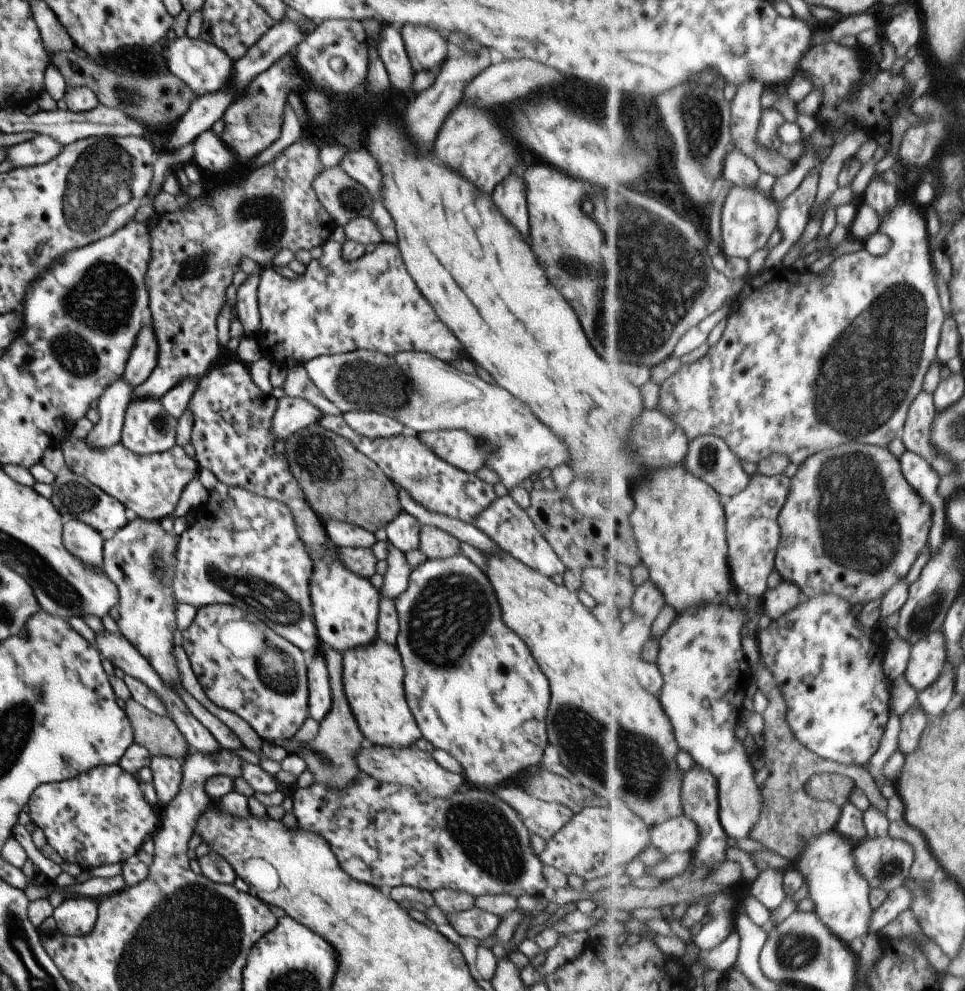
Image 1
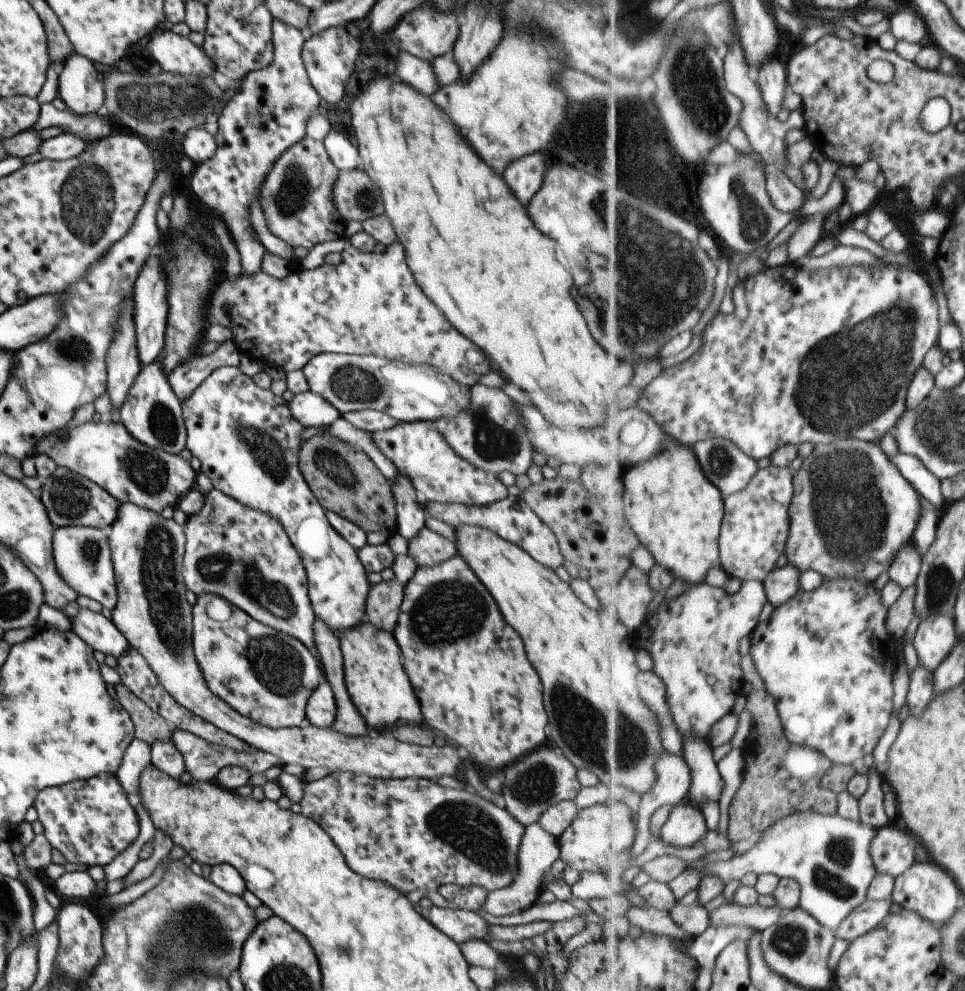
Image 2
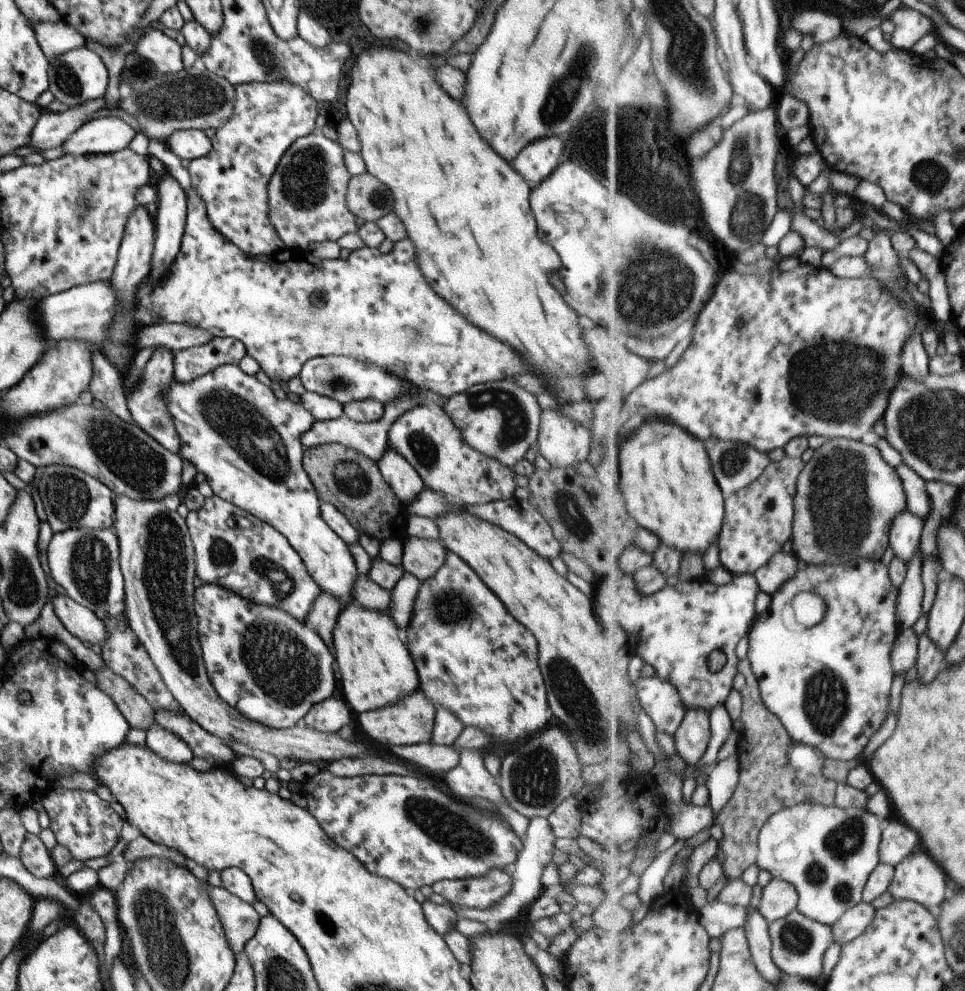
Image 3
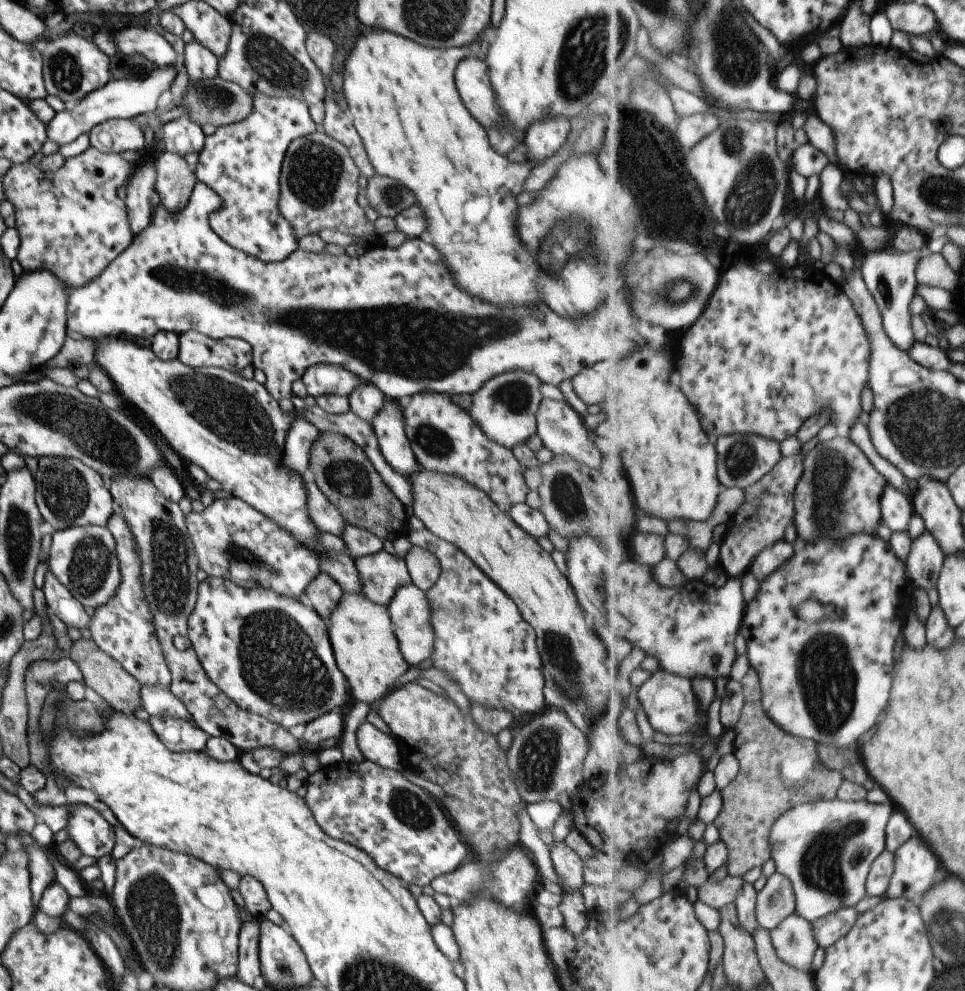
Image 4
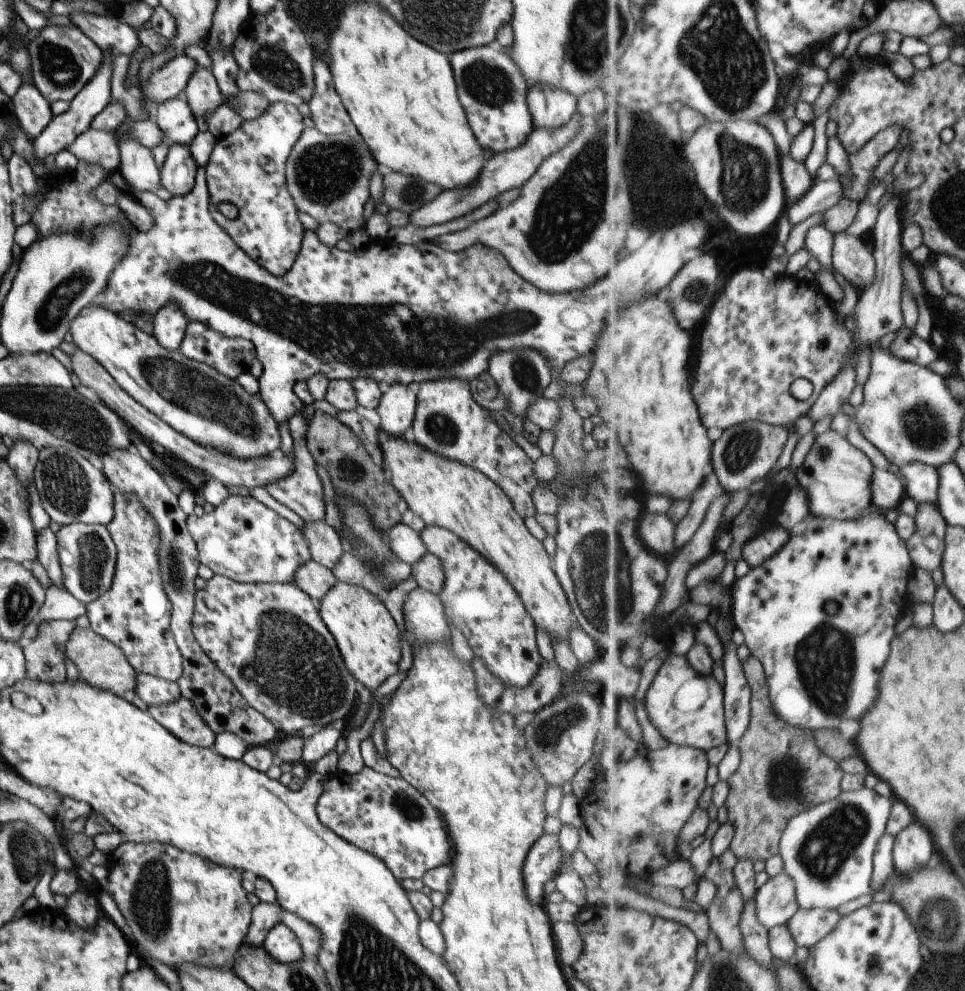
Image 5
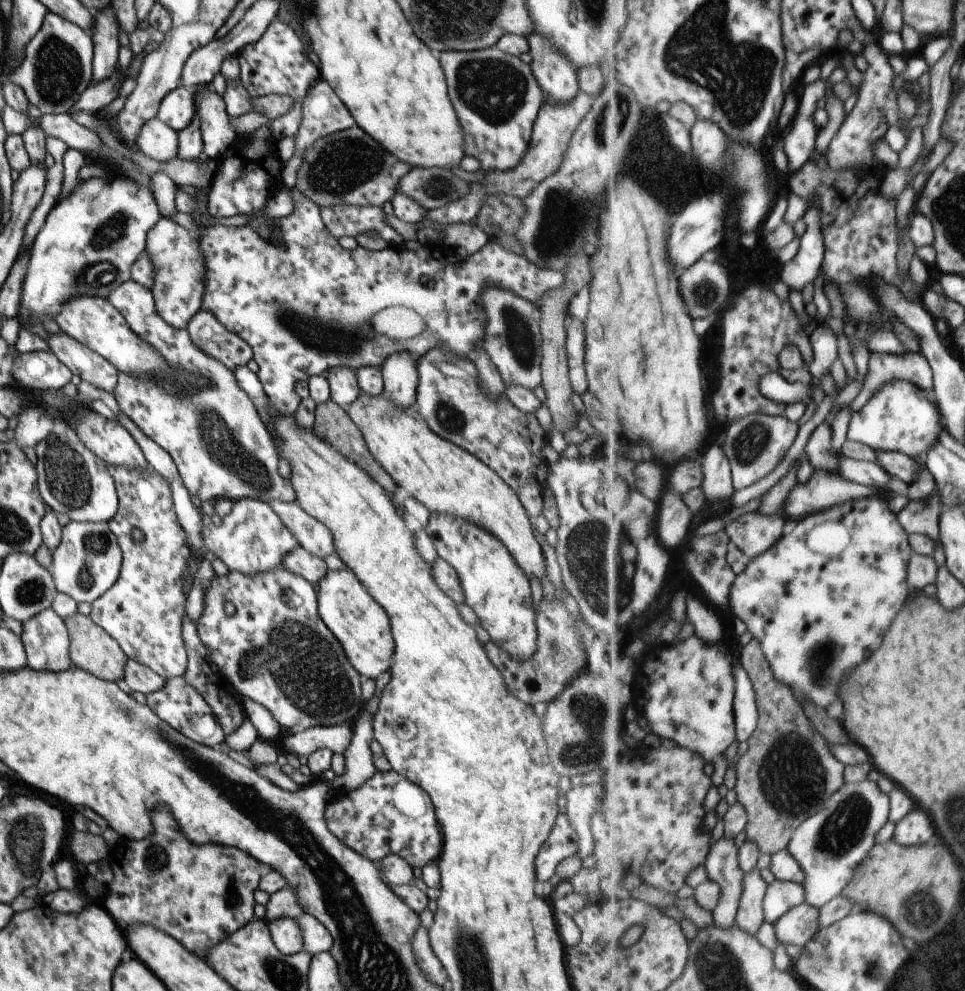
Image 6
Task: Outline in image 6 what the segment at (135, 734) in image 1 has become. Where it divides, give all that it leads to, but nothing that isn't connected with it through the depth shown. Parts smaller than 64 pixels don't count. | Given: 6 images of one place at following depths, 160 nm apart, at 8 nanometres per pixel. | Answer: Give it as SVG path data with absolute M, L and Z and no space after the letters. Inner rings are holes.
M75 611L62 621L68 634L68 657L71 664L109 682L116 682L122 678L127 655L123 654L116 640L113 640L100 626L97 626L89 615Z

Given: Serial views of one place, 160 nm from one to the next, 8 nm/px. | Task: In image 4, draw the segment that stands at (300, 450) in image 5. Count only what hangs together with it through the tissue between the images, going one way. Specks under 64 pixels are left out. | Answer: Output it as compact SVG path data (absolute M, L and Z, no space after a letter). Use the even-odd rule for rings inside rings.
M307 476L303 486L306 490L306 513L313 526L320 532L339 536L345 523L339 511L323 496L312 478Z

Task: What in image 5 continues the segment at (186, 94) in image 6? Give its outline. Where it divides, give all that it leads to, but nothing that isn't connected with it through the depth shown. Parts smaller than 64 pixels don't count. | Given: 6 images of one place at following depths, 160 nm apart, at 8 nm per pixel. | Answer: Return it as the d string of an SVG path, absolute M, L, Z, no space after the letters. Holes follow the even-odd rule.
M182 96L157 104L154 122L171 143L189 146L198 132L194 116Z

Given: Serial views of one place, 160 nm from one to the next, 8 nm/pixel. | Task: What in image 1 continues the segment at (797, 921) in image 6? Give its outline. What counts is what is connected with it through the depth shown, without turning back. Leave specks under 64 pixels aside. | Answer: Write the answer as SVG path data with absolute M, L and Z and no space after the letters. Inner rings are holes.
M906 886L896 888L888 893L885 902L873 912L873 923L870 924L870 932L880 934L882 928L885 928L899 913L910 908L913 902L914 894Z

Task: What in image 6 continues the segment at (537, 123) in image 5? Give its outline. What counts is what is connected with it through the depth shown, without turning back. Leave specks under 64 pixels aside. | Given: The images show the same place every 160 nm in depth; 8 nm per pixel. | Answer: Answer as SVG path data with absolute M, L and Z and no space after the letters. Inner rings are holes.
M531 33L526 36L526 41L528 42L528 53L532 58L529 66L540 91L544 94L544 102L569 102L585 79L542 34Z

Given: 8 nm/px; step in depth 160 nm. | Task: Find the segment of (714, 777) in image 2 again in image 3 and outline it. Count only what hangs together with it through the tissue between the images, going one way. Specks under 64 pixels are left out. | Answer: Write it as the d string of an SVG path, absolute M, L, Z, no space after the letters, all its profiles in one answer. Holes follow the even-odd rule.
M700 708L688 709L675 734L679 754L689 765L701 761L710 745L711 735L710 712Z

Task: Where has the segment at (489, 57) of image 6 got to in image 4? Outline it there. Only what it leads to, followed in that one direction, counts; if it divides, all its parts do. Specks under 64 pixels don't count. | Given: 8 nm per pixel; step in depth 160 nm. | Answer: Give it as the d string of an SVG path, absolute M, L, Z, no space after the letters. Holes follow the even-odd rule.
M465 55L454 70L455 86L461 102L467 106L469 114L483 126L501 126L502 114L499 106L495 106L492 86L487 82L488 66L484 58Z

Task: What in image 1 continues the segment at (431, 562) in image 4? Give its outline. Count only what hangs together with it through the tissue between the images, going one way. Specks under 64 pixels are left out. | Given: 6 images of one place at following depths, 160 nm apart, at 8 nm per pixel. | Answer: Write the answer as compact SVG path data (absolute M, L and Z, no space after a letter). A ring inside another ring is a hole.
M424 525L419 530L419 548L427 559L444 559L459 553L458 540L435 527Z

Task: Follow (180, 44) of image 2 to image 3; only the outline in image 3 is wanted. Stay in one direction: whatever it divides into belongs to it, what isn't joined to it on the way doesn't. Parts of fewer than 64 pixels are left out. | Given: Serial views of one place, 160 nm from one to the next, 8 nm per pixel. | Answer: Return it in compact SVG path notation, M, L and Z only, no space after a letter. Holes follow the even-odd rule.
M145 29L139 37L134 37L135 52L154 64L158 72L171 74L181 70L184 61L181 54L181 46L165 36L159 30Z

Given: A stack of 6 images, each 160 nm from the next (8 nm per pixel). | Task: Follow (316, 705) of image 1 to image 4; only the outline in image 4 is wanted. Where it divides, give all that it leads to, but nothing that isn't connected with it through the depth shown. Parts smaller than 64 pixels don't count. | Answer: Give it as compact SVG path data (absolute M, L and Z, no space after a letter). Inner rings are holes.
M329 711L305 725L301 740L307 744L307 748L311 747L312 750L317 751L323 741L329 740L331 737L340 738L343 727L343 712Z

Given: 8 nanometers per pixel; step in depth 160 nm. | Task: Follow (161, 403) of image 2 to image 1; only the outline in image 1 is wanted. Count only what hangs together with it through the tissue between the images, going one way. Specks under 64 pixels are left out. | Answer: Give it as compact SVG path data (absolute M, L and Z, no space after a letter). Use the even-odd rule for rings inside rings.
M131 399L124 412L120 444L140 455L166 451L175 445L177 419L165 414L160 399Z

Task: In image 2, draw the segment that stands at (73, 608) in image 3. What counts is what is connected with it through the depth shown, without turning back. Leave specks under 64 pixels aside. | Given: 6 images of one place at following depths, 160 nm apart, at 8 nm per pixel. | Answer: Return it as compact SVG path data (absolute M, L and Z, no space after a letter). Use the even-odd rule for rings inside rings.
M79 608L77 614L68 617L68 620L69 631L73 631L87 646L92 650L99 650L101 654L117 658L129 647L115 625L101 613Z

